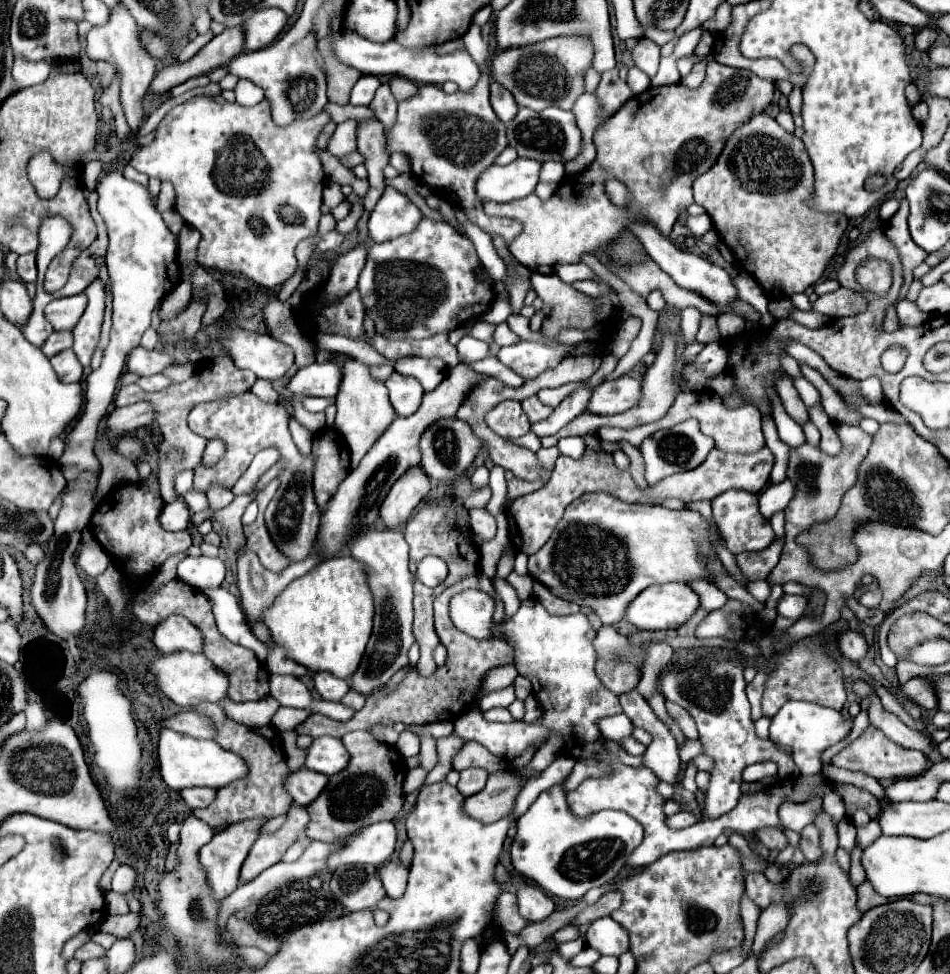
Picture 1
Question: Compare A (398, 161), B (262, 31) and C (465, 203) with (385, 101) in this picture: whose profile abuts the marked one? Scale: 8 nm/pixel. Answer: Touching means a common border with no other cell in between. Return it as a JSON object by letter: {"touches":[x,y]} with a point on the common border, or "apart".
{"A":"apart","B":"apart","C":{"touches":[396,118]}}

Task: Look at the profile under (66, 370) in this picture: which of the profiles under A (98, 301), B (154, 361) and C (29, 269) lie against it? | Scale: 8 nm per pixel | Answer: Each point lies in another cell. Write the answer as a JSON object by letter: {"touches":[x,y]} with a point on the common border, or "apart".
{"A":{"touches":[77,358]},"B":"apart","C":"apart"}

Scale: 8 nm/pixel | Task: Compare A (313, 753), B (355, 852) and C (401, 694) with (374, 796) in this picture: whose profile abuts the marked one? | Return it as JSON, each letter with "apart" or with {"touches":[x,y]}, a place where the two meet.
{"A":{"touches":[348,759]},"B":{"touches":[371,824]},"C":{"touches":[354,730]}}

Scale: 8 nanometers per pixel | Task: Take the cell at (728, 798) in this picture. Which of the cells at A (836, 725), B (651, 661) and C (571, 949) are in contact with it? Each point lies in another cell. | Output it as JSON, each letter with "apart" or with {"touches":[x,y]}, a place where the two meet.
{"A":{"touches":[795,764]},"B":{"touches":[659,675]},"C":"apart"}

